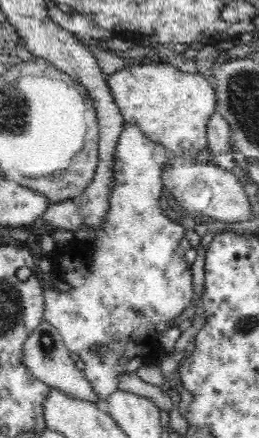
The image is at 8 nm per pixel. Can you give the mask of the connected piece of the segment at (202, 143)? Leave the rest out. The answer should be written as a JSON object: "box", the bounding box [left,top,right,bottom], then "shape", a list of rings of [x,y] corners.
{"box":[106,61,217,160],"shape":[[[152,61],[147,64],[131,62],[115,73],[106,76],[115,103],[122,113],[123,122],[134,123],[150,141],[160,144],[176,157],[193,160],[207,148],[208,120],[217,111],[217,92],[202,73],[183,72],[171,63]]]}

